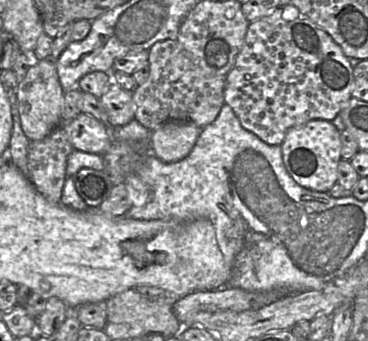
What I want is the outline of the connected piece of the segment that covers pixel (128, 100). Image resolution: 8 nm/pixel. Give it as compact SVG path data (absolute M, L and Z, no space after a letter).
M111 83L109 89L99 97L99 100L113 126L126 125L135 119L136 105L132 91L124 90L118 84Z

